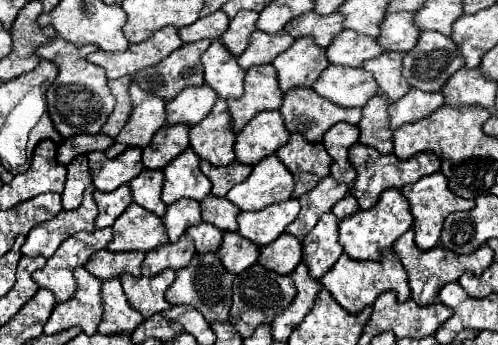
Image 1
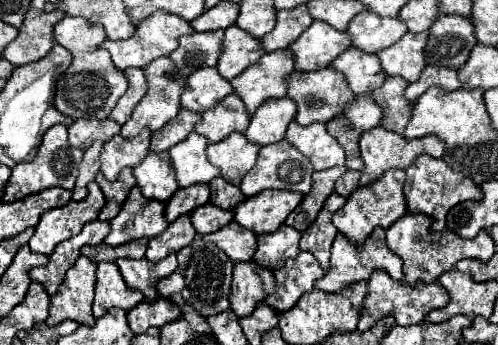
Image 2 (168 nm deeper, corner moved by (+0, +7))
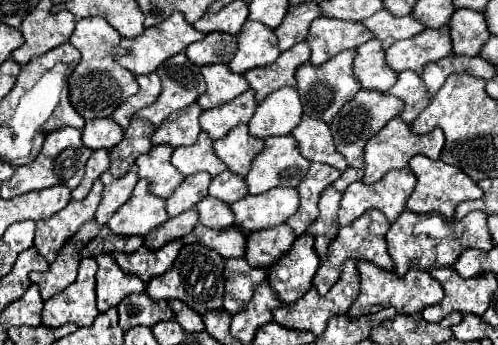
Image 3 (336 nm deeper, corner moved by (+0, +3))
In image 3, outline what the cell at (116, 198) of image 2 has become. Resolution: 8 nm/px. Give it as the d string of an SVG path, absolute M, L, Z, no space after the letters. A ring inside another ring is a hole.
M132 165L130 171L118 179L112 177L110 171L106 171L100 175L100 179L104 183L104 193L102 193L102 201L98 205L98 211L96 211L96 221L100 225L104 225L104 223L108 223L112 213L118 207L122 207L128 201L128 197L132 195L132 189L138 181L138 167Z

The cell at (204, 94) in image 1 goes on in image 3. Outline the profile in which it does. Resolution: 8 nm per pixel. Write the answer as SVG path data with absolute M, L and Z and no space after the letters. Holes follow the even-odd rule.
M226 63L204 65L202 75L208 83L206 93L202 93L198 97L198 103L202 109L212 109L226 101L232 101L234 97L238 97L240 93L244 93L250 87L248 81L244 81L244 75L232 73Z

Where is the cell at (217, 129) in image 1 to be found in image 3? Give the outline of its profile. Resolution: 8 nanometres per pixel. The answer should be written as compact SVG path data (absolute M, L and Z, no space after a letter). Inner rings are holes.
M252 89L236 97L236 101L228 101L224 105L216 105L216 109L208 109L200 115L200 127L212 139L224 137L238 123L248 123L256 111L256 101Z

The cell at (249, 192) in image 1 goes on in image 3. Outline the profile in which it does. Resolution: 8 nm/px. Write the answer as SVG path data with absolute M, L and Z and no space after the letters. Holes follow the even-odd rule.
M292 135L268 137L262 153L252 161L252 169L246 175L248 191L258 195L272 187L296 187L308 167L310 161L300 155Z

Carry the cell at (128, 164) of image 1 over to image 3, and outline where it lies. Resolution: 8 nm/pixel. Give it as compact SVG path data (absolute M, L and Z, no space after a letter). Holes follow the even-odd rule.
M132 117L130 127L124 131L124 139L110 149L110 173L114 177L122 177L124 173L128 173L130 165L144 153L148 153L152 149L150 137L154 133L154 125L140 119L140 117Z

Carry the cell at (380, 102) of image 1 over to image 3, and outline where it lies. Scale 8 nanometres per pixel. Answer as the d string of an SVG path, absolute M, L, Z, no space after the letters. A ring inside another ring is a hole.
M402 71L398 75L396 85L388 93L404 101L404 111L400 113L400 119L406 123L412 123L420 115L420 111L424 111L428 107L428 103L432 99L422 77L412 71Z

